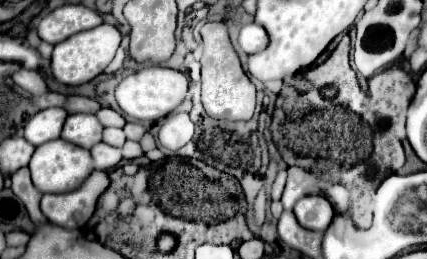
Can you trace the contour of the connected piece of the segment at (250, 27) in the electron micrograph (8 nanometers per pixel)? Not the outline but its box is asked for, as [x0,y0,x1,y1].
[239,24,269,54]

